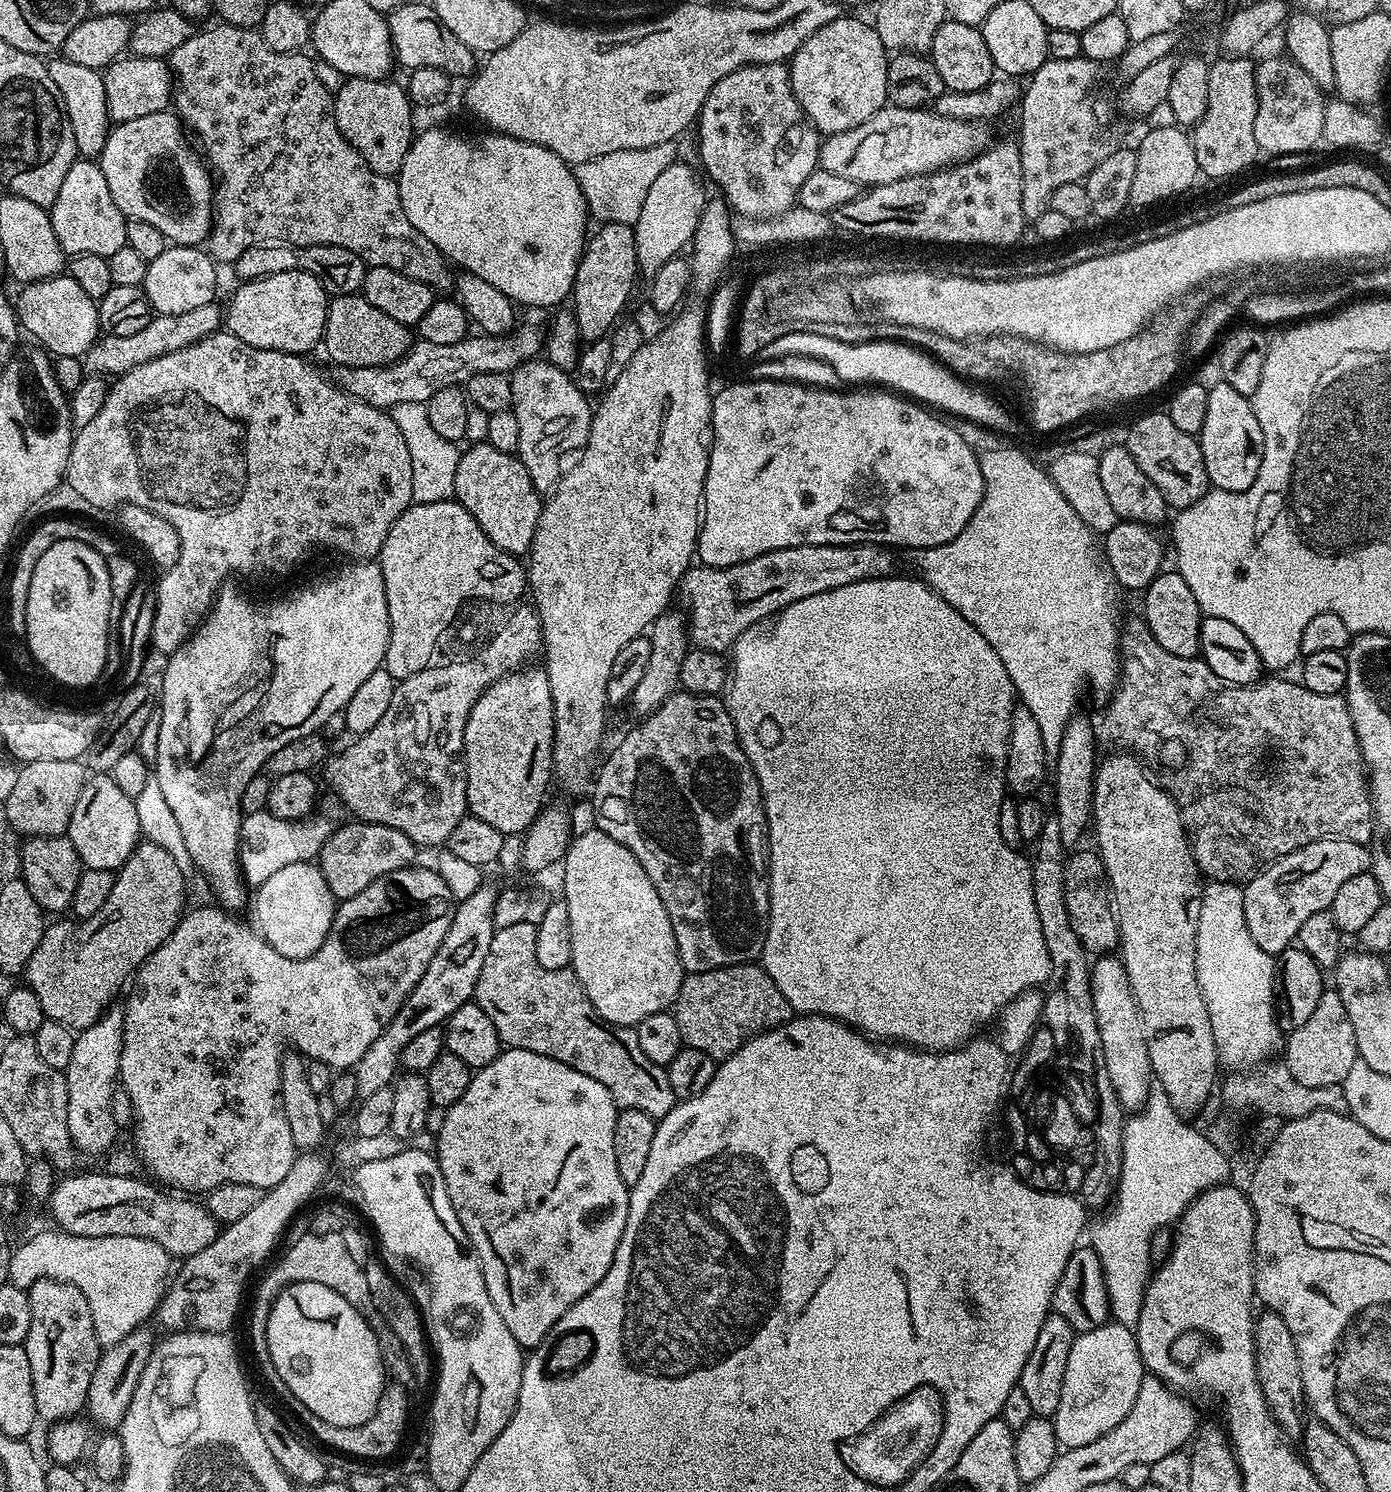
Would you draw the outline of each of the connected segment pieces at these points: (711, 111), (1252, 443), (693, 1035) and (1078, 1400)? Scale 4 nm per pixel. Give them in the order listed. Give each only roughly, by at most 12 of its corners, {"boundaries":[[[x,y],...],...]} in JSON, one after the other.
{"boundaries":[[[788,64],[710,90],[700,164],[737,217],[797,203],[821,133]],[[1211,385],[1198,439],[1213,489],[1245,492],[1264,443],[1249,397]],[[759,963],[687,973],[680,1039],[717,1062],[793,1019]],[[1133,1329],[1070,1346],[1057,1445],[1086,1446],[1130,1414],[1146,1369]]]}

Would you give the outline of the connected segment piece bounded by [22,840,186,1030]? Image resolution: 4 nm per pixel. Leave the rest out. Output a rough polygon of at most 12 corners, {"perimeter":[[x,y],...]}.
{"perimeter":[[137,843],[90,918],[49,923],[22,973],[88,1028],[175,930],[186,876]]}

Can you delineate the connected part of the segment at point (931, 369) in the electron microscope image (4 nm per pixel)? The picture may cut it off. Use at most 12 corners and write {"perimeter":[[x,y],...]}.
{"perimeter":[[796,328],[766,344],[1000,434],[1009,410],[931,354]]}

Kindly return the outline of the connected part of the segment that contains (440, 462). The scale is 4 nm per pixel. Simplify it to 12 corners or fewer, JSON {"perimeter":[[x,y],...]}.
{"perimeter":[[427,404],[390,409],[414,474],[413,501],[453,499],[461,449],[430,427]]}

